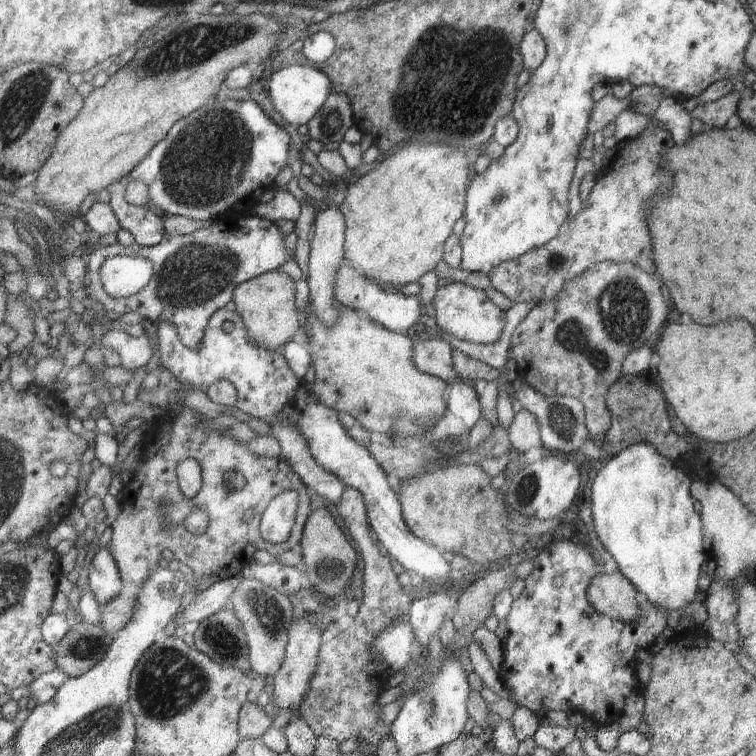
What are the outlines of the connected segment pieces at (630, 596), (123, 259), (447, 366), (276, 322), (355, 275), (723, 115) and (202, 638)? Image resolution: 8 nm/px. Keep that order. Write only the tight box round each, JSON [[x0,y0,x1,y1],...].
[[586,570,640,624],[102,255,154,299],[414,337,461,383],[235,270,302,350],[336,264,424,333],[689,90,741,128],[194,607,253,673]]

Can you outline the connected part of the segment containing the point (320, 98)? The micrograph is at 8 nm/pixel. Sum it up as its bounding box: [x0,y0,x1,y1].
[270,65,335,126]

